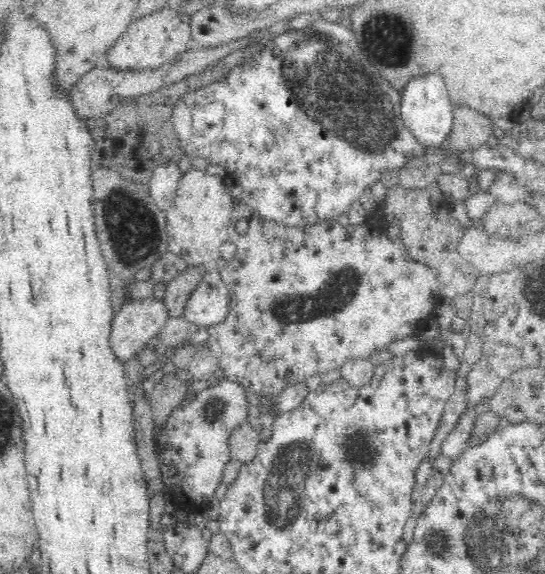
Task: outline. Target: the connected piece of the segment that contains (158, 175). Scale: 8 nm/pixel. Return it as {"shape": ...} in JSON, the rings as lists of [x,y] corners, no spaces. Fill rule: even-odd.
{"shape":[[[169,163],[167,166],[159,166],[153,174],[148,183],[150,194],[156,201],[156,205],[166,211],[172,206],[174,192],[181,173],[178,166]]]}

